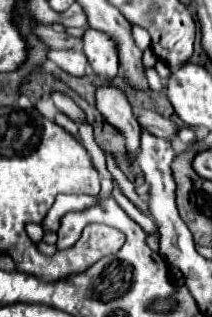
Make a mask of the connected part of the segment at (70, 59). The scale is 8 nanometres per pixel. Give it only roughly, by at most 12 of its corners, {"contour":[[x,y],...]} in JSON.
{"contour":[[48,50],[48,60],[72,76],[84,76],[82,50]]}

